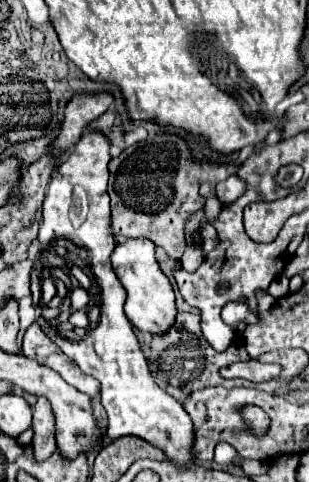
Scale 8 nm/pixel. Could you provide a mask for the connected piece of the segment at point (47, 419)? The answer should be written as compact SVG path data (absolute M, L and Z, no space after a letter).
M39 398L33 408L33 432L33 458L35 462L45 462L55 452L55 424L45 398Z

